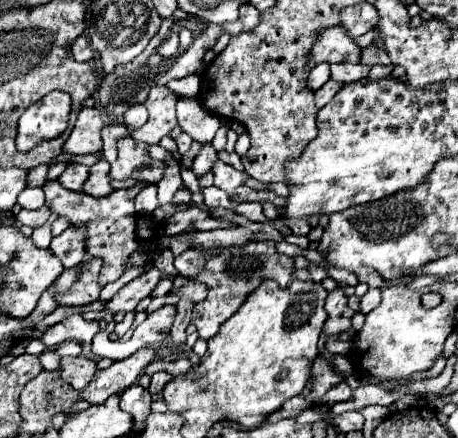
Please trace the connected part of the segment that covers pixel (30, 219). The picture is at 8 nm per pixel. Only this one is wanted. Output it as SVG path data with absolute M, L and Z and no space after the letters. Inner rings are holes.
M46 205L40 207L38 211L26 211L26 209L22 209L22 211L16 215L16 219L18 219L22 225L32 227L32 229L42 227L42 225L48 221L48 217L50 217L50 209L48 209Z

